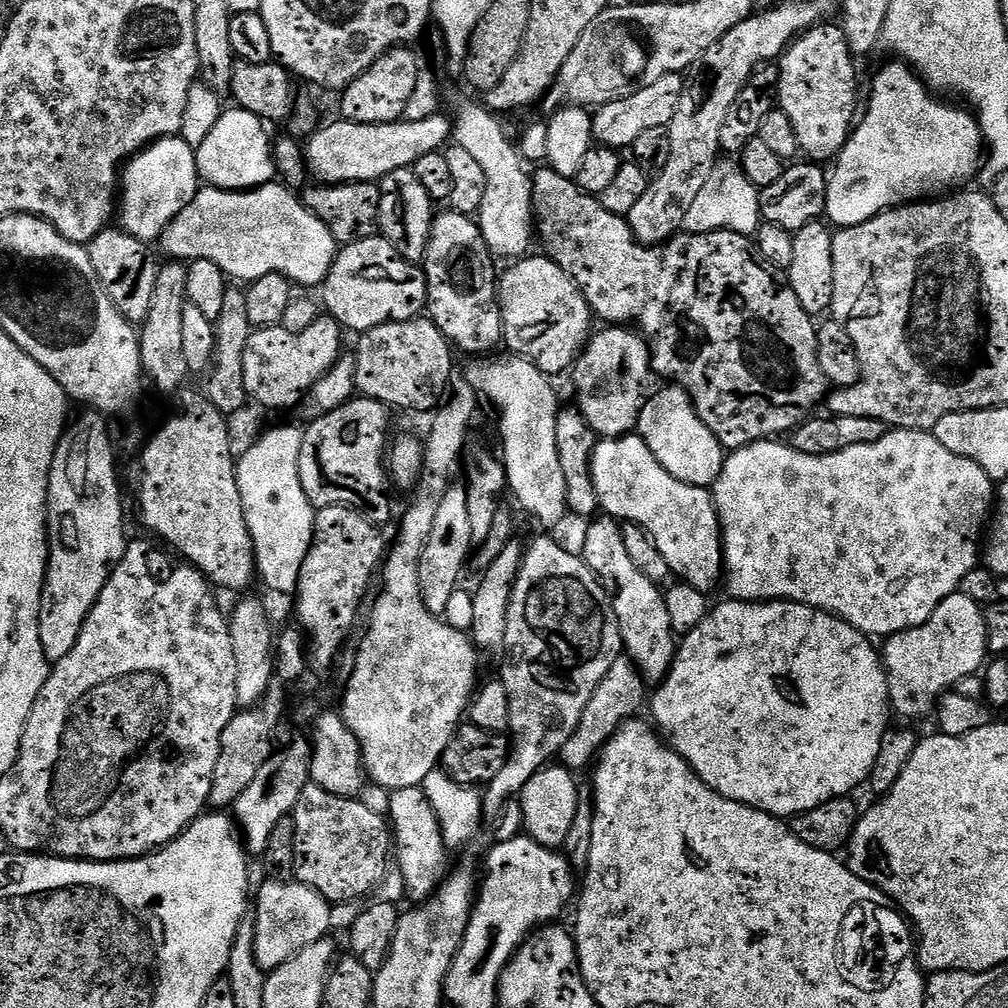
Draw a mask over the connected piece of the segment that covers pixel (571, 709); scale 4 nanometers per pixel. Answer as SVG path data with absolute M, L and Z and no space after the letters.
M544 534L544 536L538 537L532 545L529 543L510 598L510 614L506 618L506 642L502 649L502 657L504 656L502 681L509 698L509 724L507 731L510 733L510 751L506 758L506 766L502 766L502 770L498 770L498 778L491 780L483 789L482 799L484 801L485 817L490 818L490 816L498 815L507 806L508 800L515 801L519 797L520 791L524 789L526 782L530 782L530 778L534 778L534 774L538 774L543 768L549 767L550 762L559 757L562 746L566 746L570 734L574 734L574 730L582 718L582 710L586 710L586 702L590 702L592 692L598 686L598 682L602 682L602 678L606 678L606 670L610 670L610 666L614 666L614 662L621 655L621 652L619 622L615 618L608 592L600 584L600 580L595 573L584 564L581 557L566 554L566 551L562 550L561 546L555 544L551 535Z

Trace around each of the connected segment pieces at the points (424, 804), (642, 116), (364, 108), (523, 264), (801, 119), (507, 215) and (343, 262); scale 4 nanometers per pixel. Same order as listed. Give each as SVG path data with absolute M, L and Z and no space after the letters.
M423 787L397 788L389 796L392 797L388 800L386 816L394 833L394 852L397 861L400 860L401 862L398 868L405 880L406 896L409 901L412 899L412 902L423 902L444 883L449 875L450 863L448 864L448 856L450 856L450 852L444 846L444 839L440 833L440 823L426 798Z
M671 72L666 74L666 78L658 78L654 86L646 86L630 98L599 105L592 116L593 141L606 148L628 150L634 142L638 142L639 136L645 130L667 128L674 118L674 110L678 110L678 98L682 98L685 83L685 77L681 73Z
M401 46L378 57L357 80L343 89L339 115L352 123L384 124L399 121L422 67L412 50L411 47Z
M543 254L525 255L517 259L498 276L498 299L500 302L500 328L504 332L503 347L509 353L525 356L538 370L549 378L559 372L567 373L579 360L581 352L588 347L590 331L588 323L594 320L591 306L586 302L582 290L568 277L566 270Z
M821 22L815 28L810 28L806 32L800 33L787 48L784 49L783 56L779 57L778 67L780 70L780 91L778 93L778 107L784 111L786 118L790 118L790 122L794 125L794 132L798 134L798 146L801 153L809 161L812 162L825 162L824 160L831 161L833 158L839 157L840 152L846 146L849 136L854 131L854 121L858 116L858 108L856 112L856 64L850 46L846 42L846 34L843 27L839 23L832 24L833 22Z
M483 103L462 105L454 115L454 144L459 151L470 154L482 166L482 174L486 174L486 194L482 194L478 213L486 246L497 257L520 258L529 251L528 243L534 240L532 182L529 173L524 173L525 165L517 145L508 141L503 126L496 120L499 120L497 113L488 111Z
M377 234L362 242L345 244L336 253L336 261L330 266L330 274L324 279L324 304L327 315L339 322L341 328L349 333L369 332L374 326L390 322L406 322L417 319L425 311L428 302L426 278L423 267L410 263L383 236Z

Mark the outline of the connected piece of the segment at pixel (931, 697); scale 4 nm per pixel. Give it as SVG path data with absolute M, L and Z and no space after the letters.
M958 590L946 597L941 604L930 614L922 626L911 628L887 637L882 644L882 659L884 673L888 676L888 702L893 713L905 716L908 720L916 720L935 709L938 698L945 692L955 689L958 678L975 676L985 667L989 659L988 635L984 621L985 609L974 598L966 598Z

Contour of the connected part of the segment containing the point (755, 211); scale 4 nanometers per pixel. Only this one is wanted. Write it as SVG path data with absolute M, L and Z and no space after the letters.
M724 158L713 168L706 186L702 186L698 198L694 198L684 219L683 231L688 234L707 232L737 232L751 237L761 226L760 189L753 186L750 178L740 169L739 163L732 158Z

